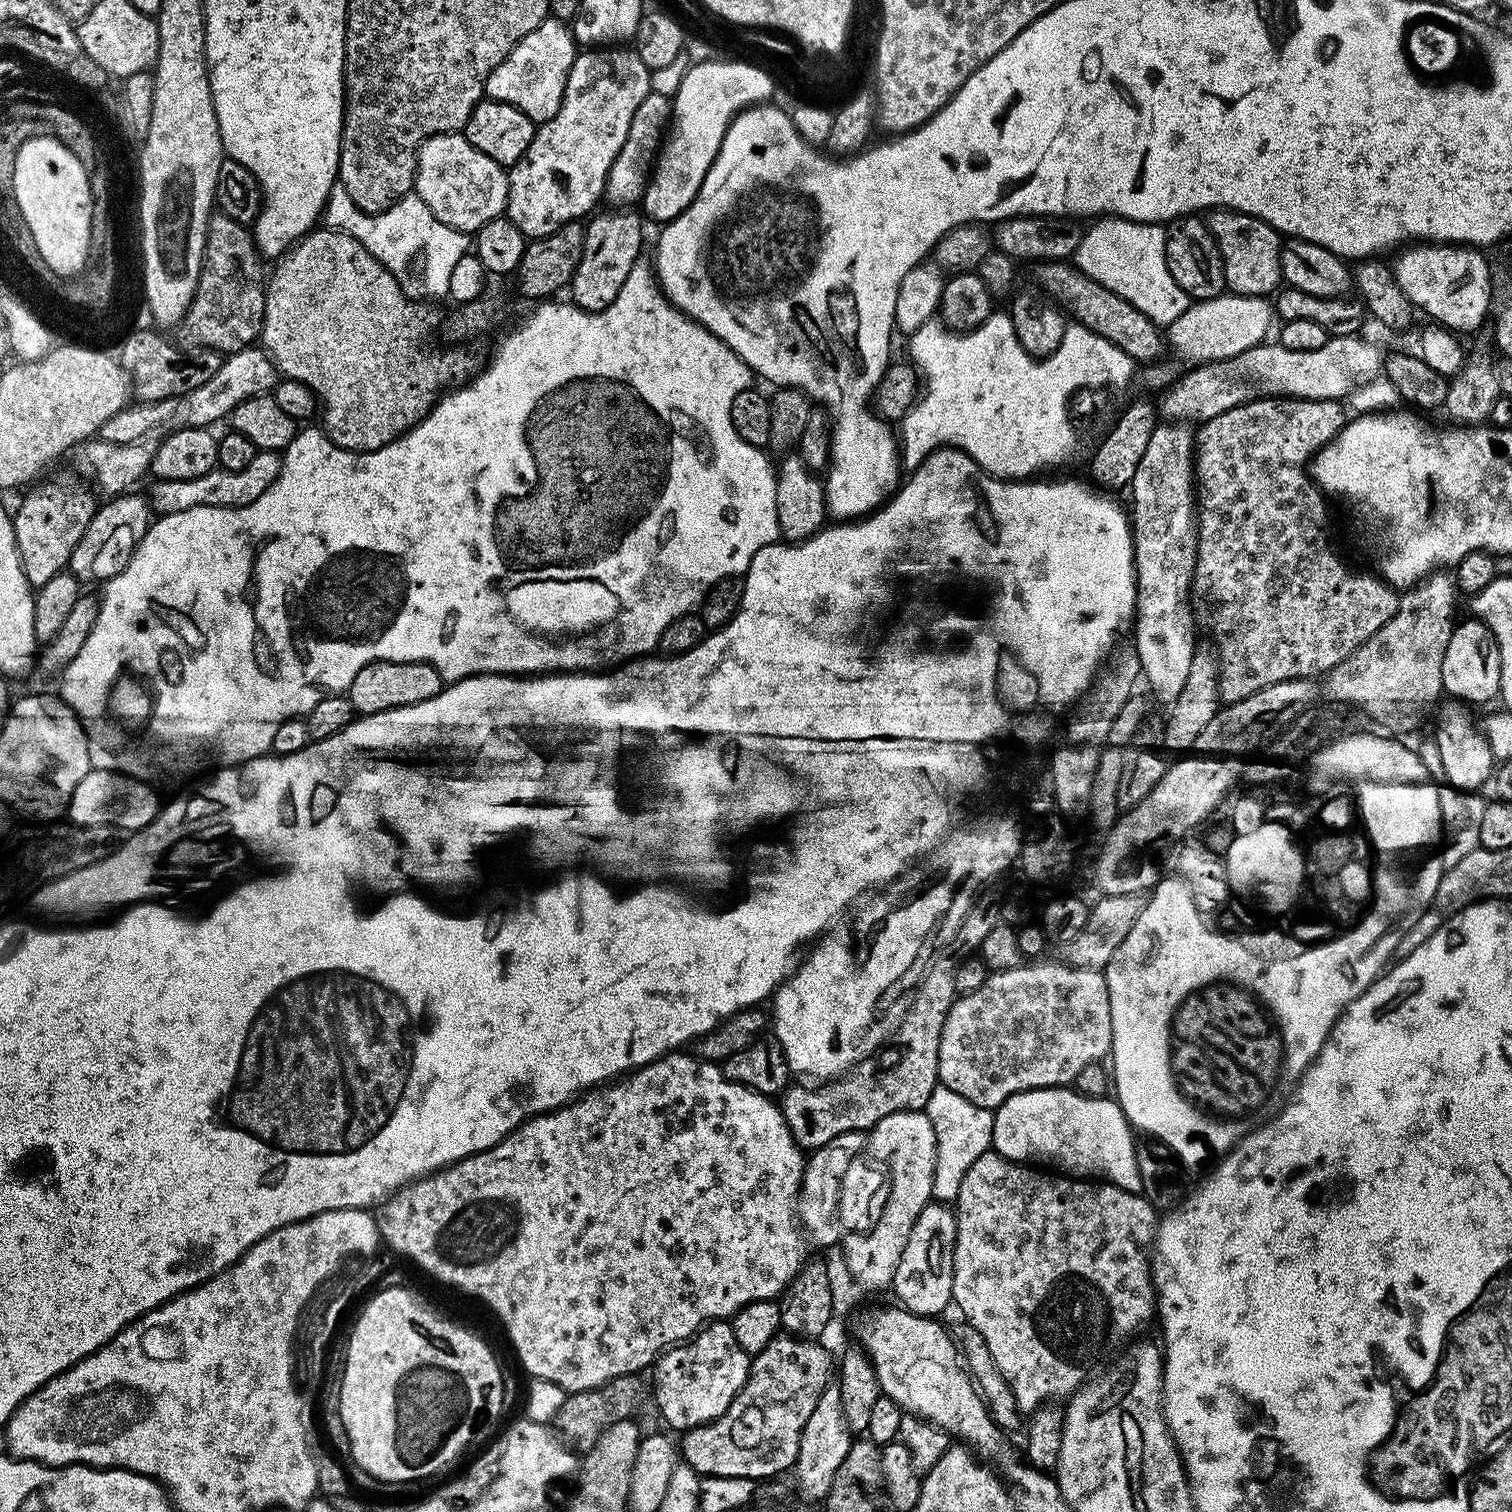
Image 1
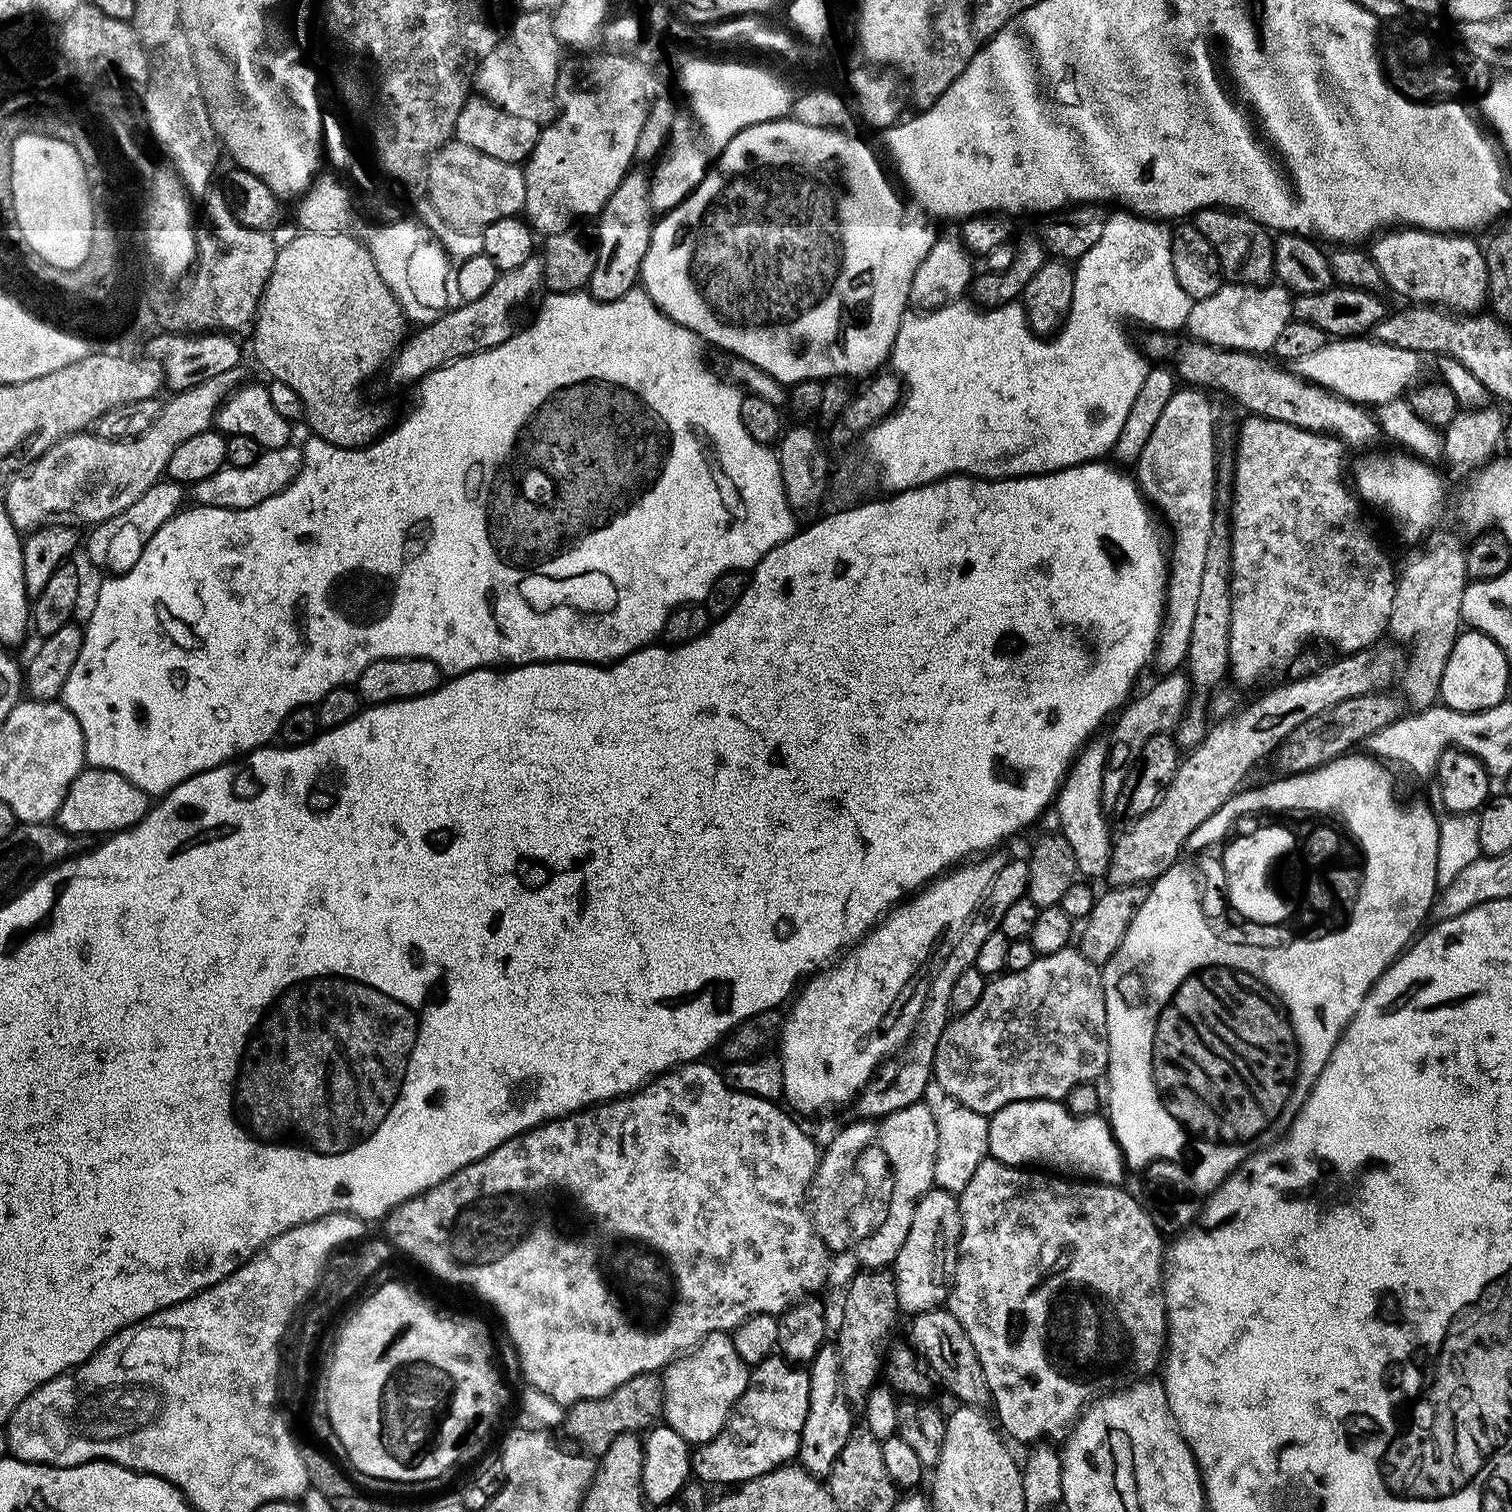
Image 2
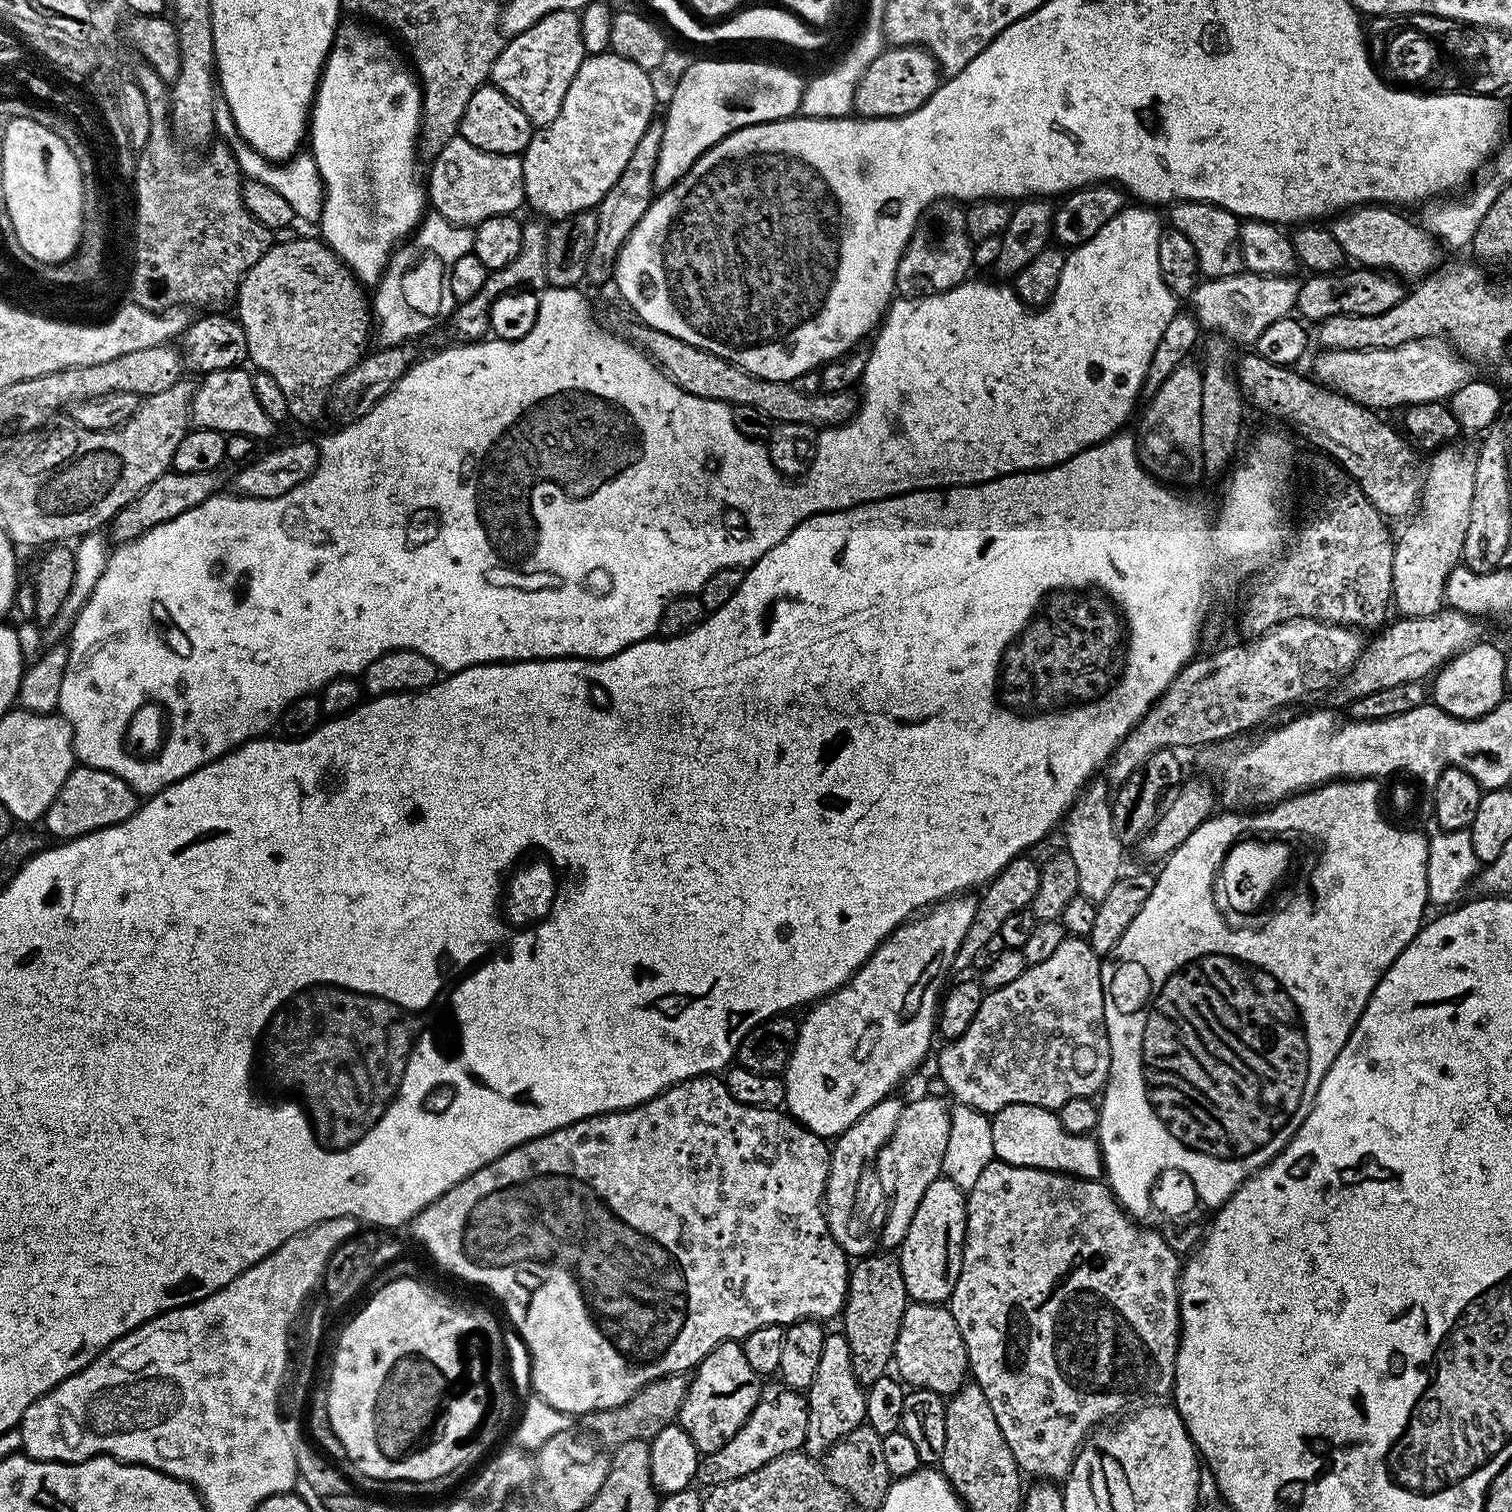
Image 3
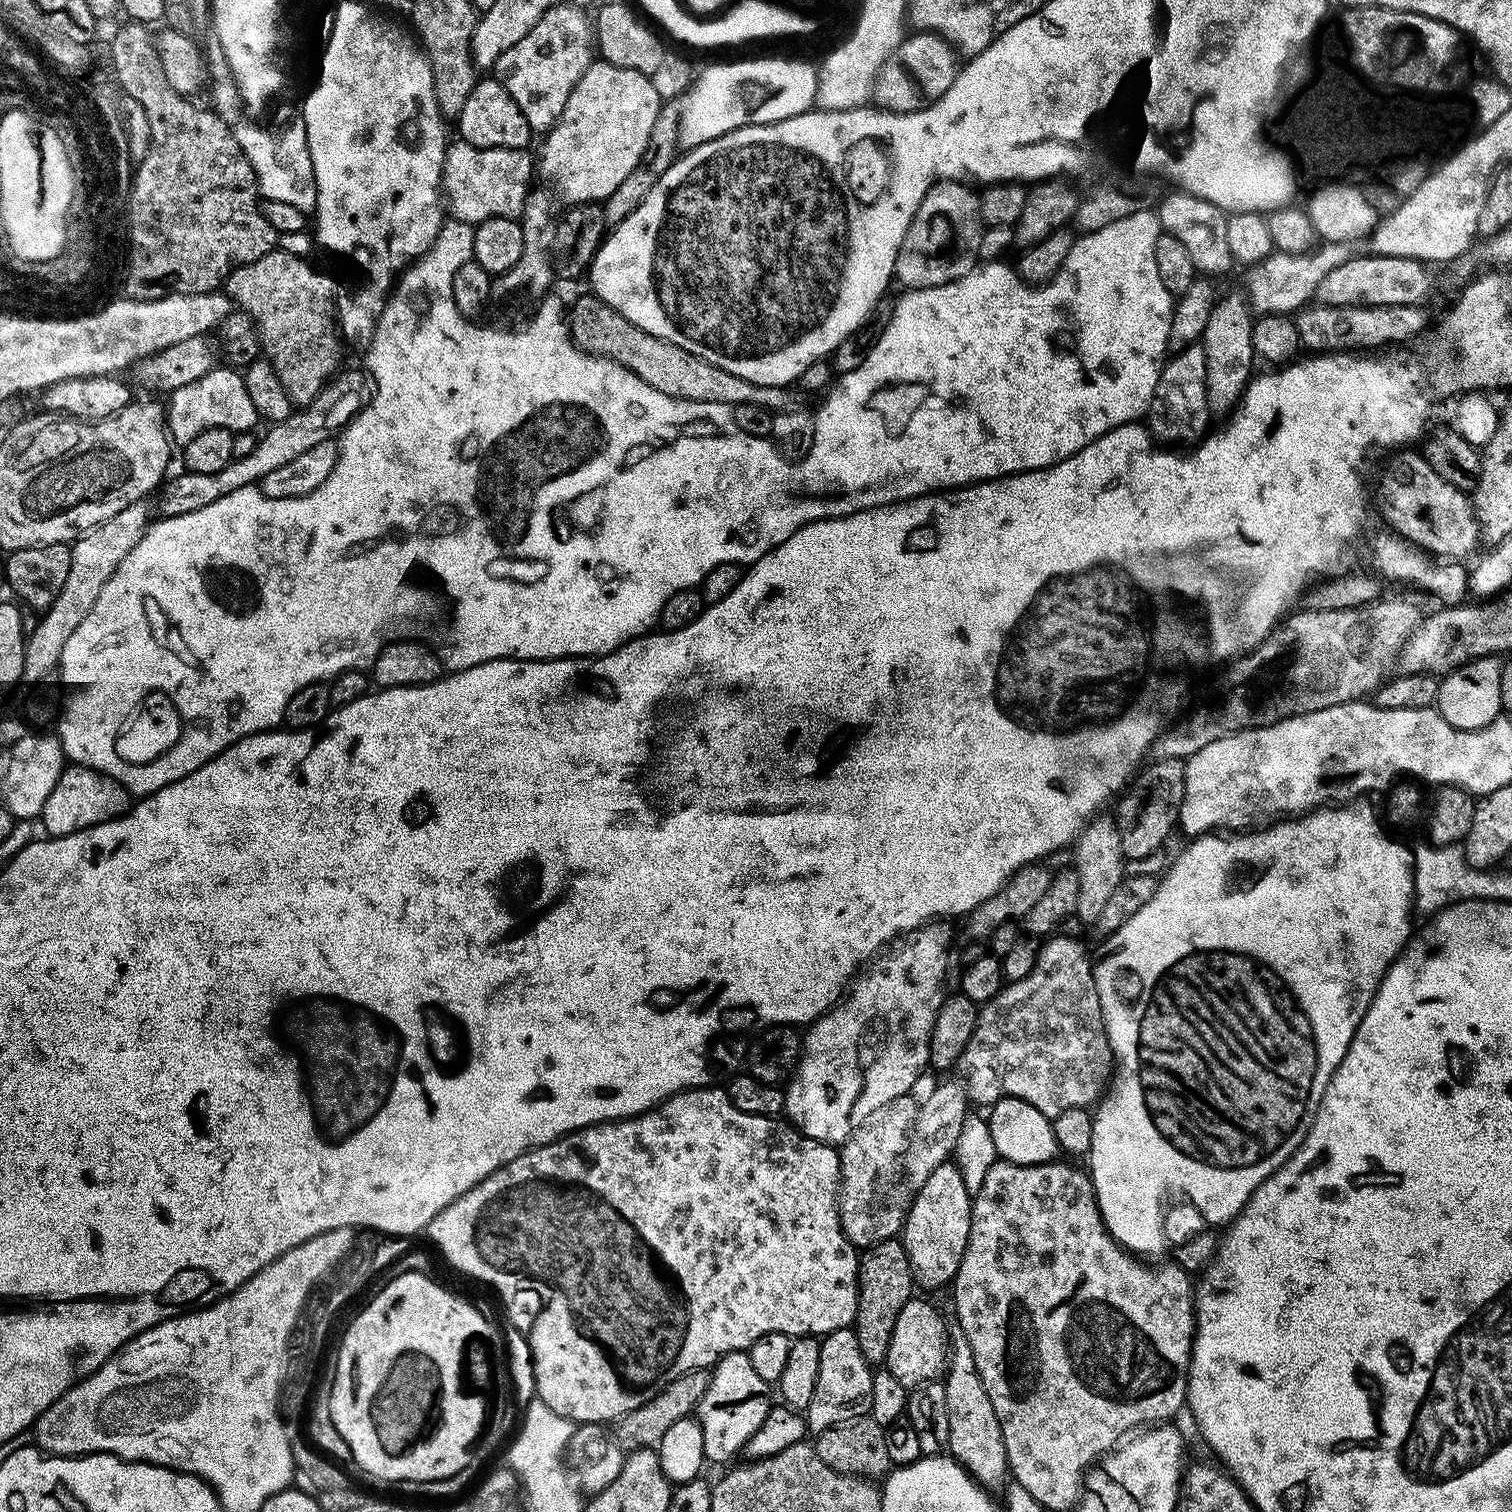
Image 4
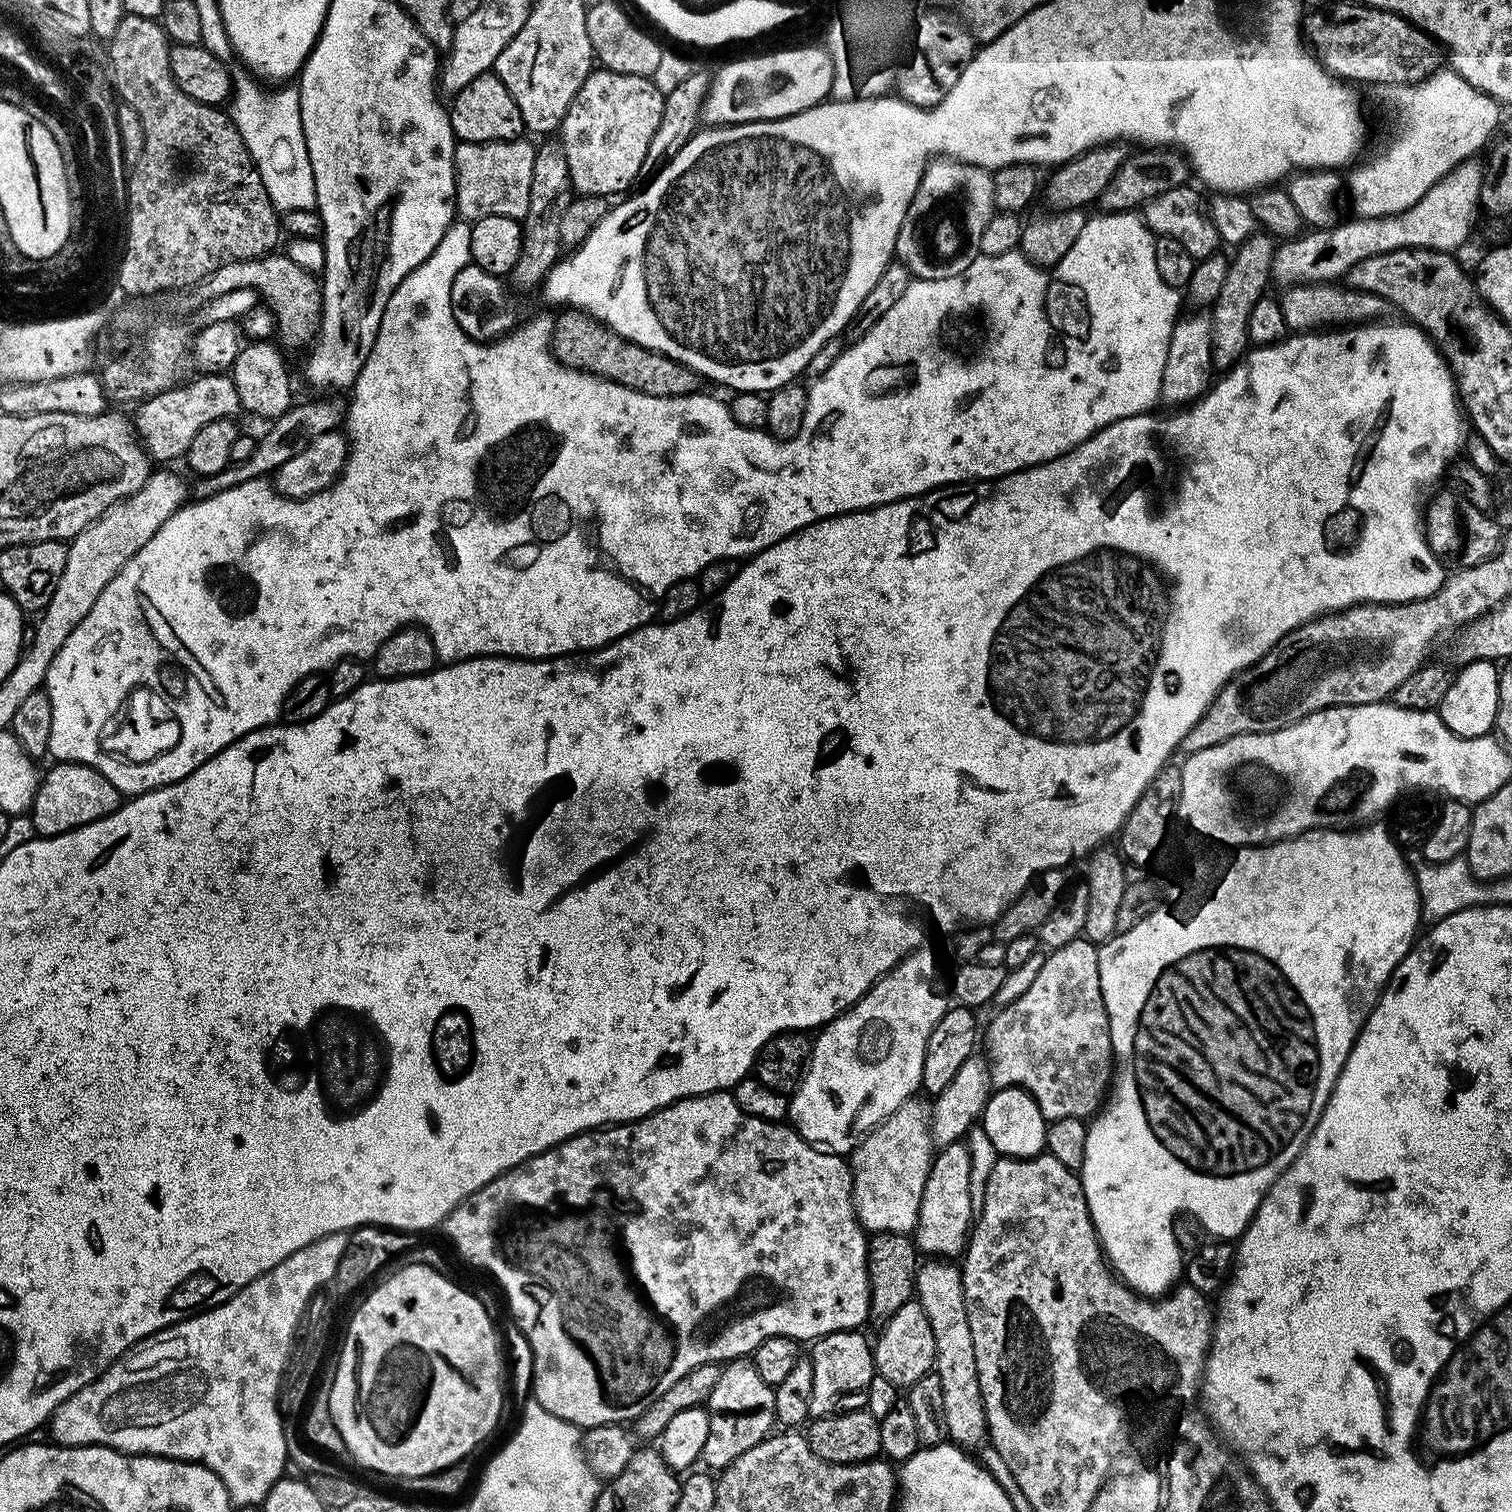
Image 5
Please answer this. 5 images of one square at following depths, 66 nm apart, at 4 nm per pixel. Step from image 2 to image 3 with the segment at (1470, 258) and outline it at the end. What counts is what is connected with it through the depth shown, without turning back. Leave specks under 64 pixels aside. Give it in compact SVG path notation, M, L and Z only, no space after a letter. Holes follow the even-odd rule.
M1388 206L1354 208L1347 214L1337 215L1331 221L1330 231L1349 261L1356 260L1352 262L1373 270L1387 270L1405 281L1416 282L1427 277L1437 267L1435 264L1440 260L1441 249L1432 233L1419 223L1411 224L1406 217L1396 212L1399 211Z

